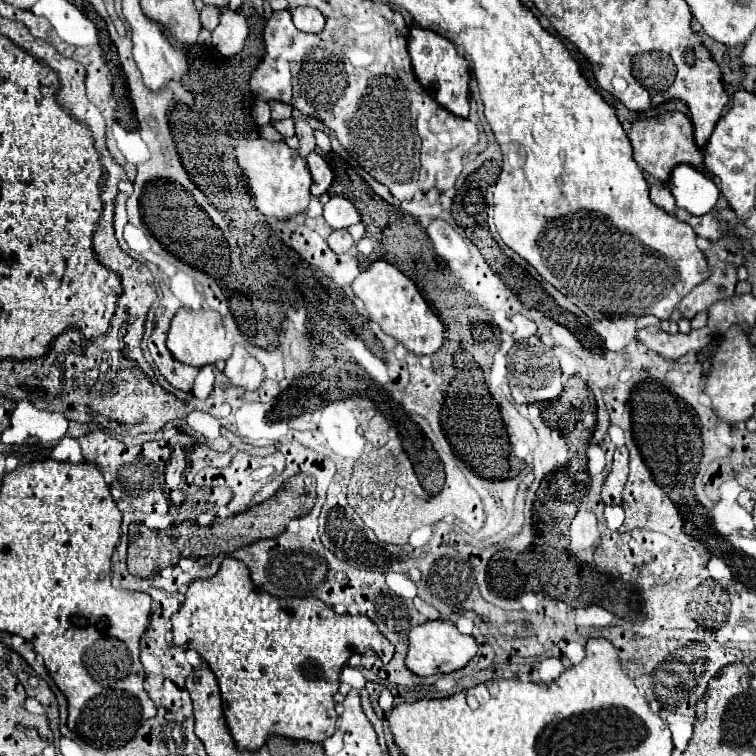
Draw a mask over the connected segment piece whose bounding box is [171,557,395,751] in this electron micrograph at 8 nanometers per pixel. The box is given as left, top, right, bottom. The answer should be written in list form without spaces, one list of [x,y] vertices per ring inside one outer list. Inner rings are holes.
[[[231,557],[223,559],[215,577],[197,579],[189,585],[185,603],[171,617],[171,623],[171,645],[195,649],[213,671],[221,687],[225,721],[239,751],[257,751],[271,735],[315,743],[331,737],[337,721],[333,695],[339,691],[339,675],[347,659],[353,653],[365,653],[371,649],[383,663],[387,663],[395,651],[393,643],[379,633],[377,625],[369,617],[337,615],[315,597],[279,599],[267,595],[265,591],[257,591],[245,563]]]

